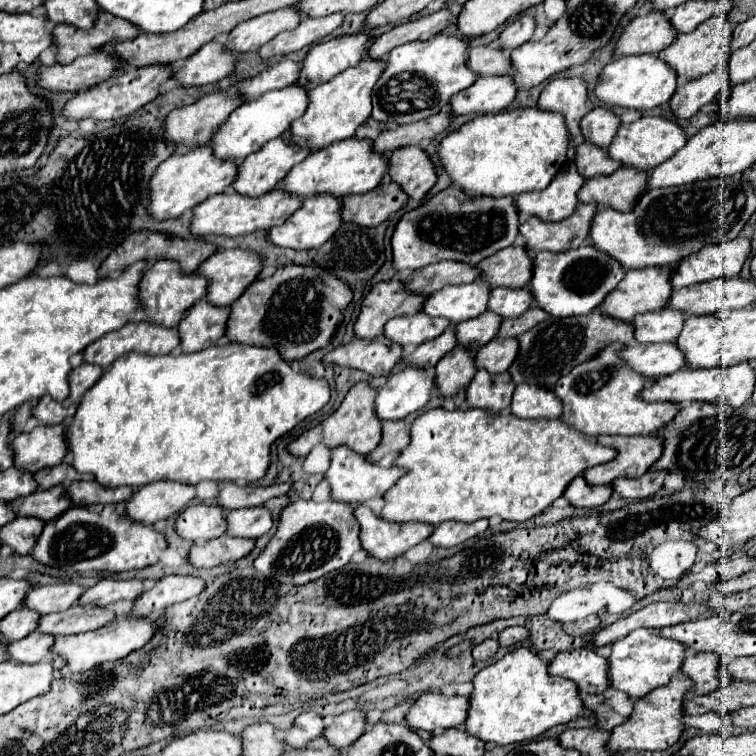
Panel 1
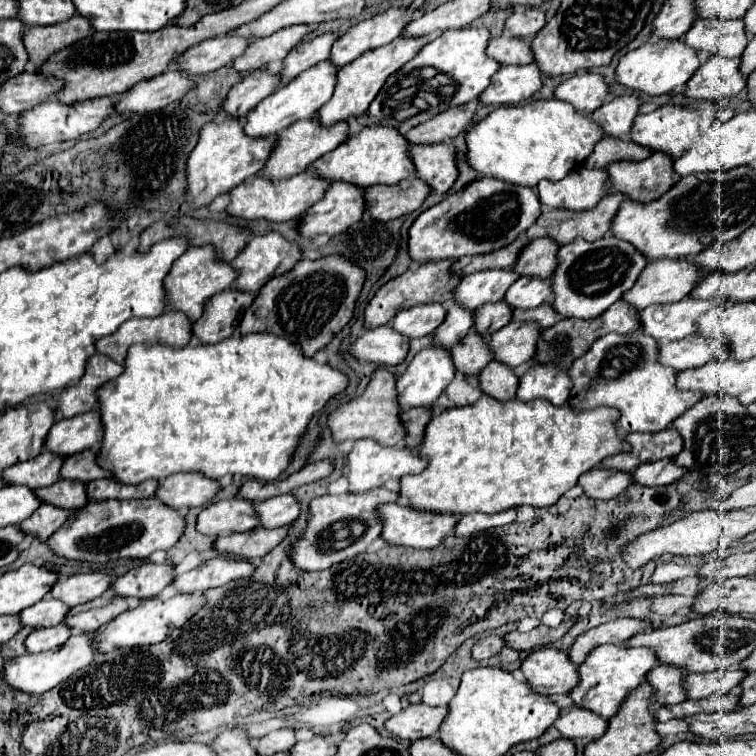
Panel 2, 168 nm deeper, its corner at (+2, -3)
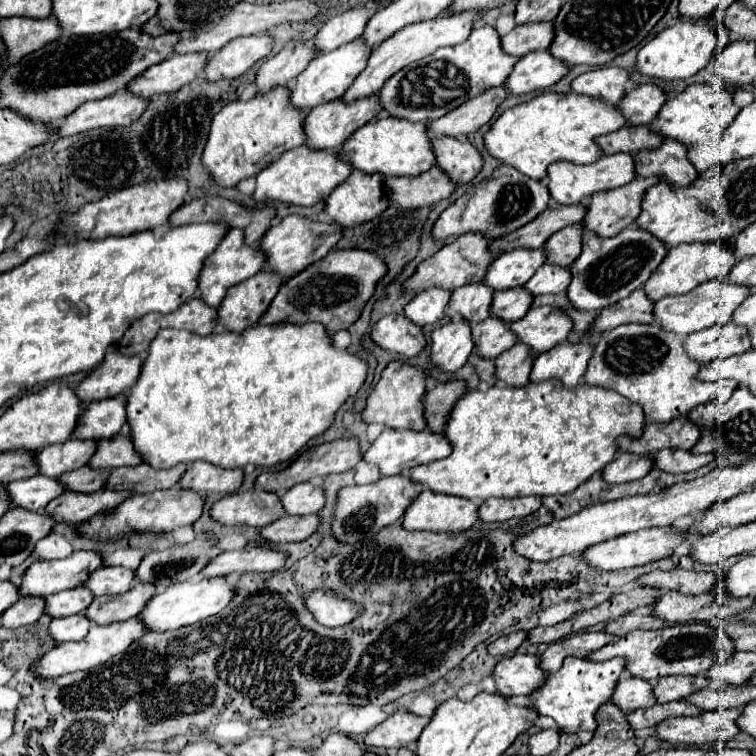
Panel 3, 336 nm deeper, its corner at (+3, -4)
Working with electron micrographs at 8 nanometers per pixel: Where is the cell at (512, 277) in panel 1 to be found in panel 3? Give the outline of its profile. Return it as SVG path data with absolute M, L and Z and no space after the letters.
M567 226L565 230L559 230L557 234L553 234L547 242L545 242L545 262L547 264L555 264L555 266L569 266L573 264L573 260L577 260L579 252L581 252L581 228L575 226Z

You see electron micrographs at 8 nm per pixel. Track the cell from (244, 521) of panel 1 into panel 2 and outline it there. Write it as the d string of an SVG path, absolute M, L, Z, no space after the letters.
M286 493L274 499L256 503L256 511L260 515L260 525L266 529L272 529L272 527L294 523L300 517L300 503L292 493Z

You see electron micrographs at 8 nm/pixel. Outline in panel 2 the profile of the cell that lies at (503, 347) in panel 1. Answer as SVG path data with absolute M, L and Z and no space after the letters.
M508 323L498 333L492 335L490 347L494 351L496 361L506 363L510 367L520 367L530 363L534 357L534 347L538 345L538 335L542 335L540 327L534 323Z

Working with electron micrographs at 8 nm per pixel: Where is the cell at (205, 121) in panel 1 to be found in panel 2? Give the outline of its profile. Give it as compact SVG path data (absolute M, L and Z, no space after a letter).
M268 69L252 71L244 81L230 89L222 105L222 111L226 115L244 119L250 107L256 107L262 99L266 99L266 95L270 95L270 91L274 91L280 85L282 83L278 83L278 73L270 73Z

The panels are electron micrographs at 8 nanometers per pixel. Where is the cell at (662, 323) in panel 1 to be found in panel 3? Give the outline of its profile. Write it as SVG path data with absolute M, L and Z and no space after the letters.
M709 280L701 286L697 286L695 290L691 290L689 294L681 294L681 296L667 296L659 302L655 302L653 308L653 316L657 320L657 324L661 328L665 328L667 332L685 336L691 332L699 332L705 330L713 324L725 324L731 320L733 310L751 294L749 288L743 286L733 286L733 284L725 284L719 280Z

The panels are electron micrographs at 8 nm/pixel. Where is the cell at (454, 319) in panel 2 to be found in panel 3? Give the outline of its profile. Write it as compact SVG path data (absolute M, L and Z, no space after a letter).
M481 282L467 284L463 288L457 288L451 292L449 308L453 314L459 314L461 320L473 324L483 322L489 316L489 304L491 304L489 288L485 288Z

